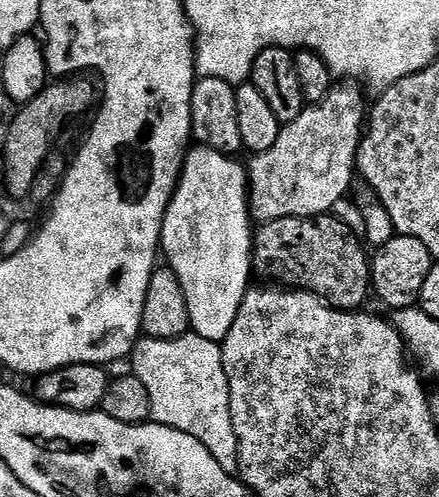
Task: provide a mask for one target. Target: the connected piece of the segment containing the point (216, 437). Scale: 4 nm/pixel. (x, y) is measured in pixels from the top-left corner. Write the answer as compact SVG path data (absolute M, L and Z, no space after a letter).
M194 333L182 335L180 339L143 337L131 352L130 363L130 370L149 393L151 419L169 429L189 433L189 437L197 437L225 473L238 476L239 446L237 433L233 433L222 346Z

